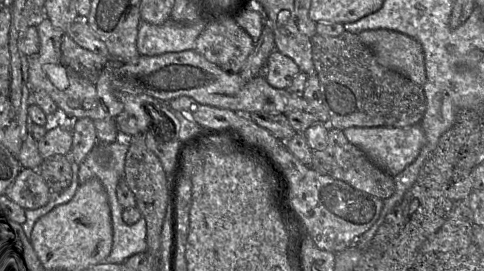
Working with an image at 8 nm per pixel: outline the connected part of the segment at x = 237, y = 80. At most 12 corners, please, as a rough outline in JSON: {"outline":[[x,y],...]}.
{"outline":[[48,18],[31,91],[68,119],[114,119],[123,95],[186,96],[235,111],[307,112],[263,76],[194,50],[126,61],[80,47]]}

